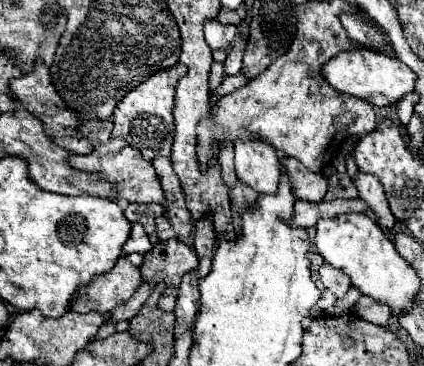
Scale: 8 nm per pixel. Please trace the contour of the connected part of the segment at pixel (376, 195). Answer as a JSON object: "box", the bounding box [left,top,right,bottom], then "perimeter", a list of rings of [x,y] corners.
{"box":[352,172,396,234],"perimeter":[[[358,172],[352,180],[354,180],[356,188],[358,188],[360,200],[364,200],[370,206],[370,210],[376,214],[378,226],[384,230],[384,234],[390,234],[396,220],[394,220],[394,216],[390,212],[390,206],[386,202],[384,188],[380,186],[380,180],[376,176],[364,174],[364,172]]]}

